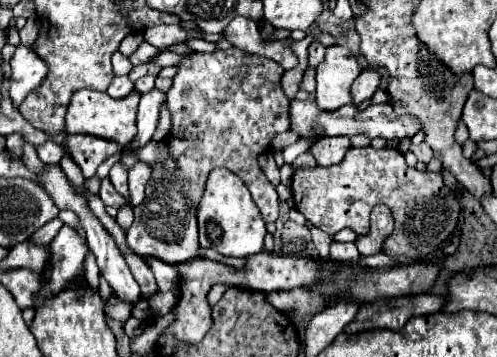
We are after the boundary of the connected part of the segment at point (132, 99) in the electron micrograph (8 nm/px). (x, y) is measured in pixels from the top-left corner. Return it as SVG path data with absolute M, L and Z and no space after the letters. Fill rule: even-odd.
M81 89L79 93L73 93L71 105L67 109L67 133L85 133L107 141L115 141L119 143L119 147L127 147L137 135L135 115L137 115L139 97L141 95L135 91L129 93L125 99L113 99L107 93L89 91L89 89Z

